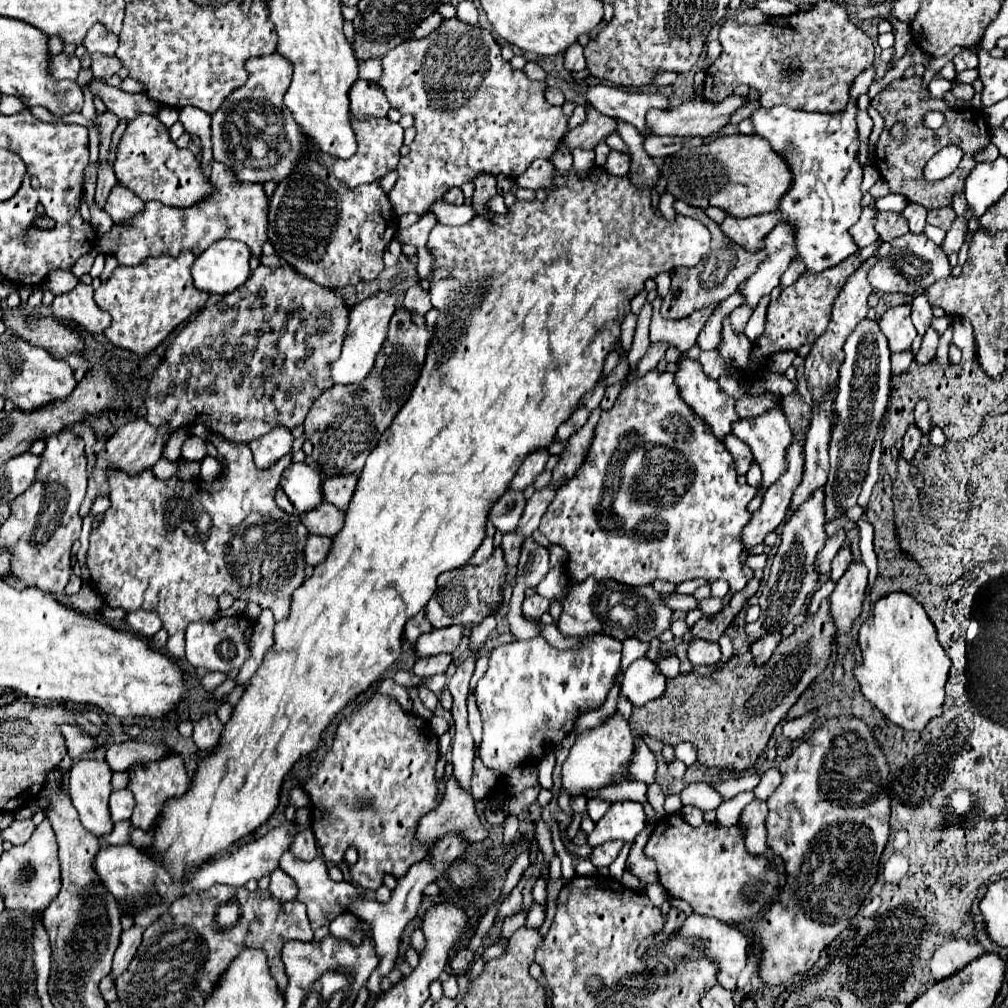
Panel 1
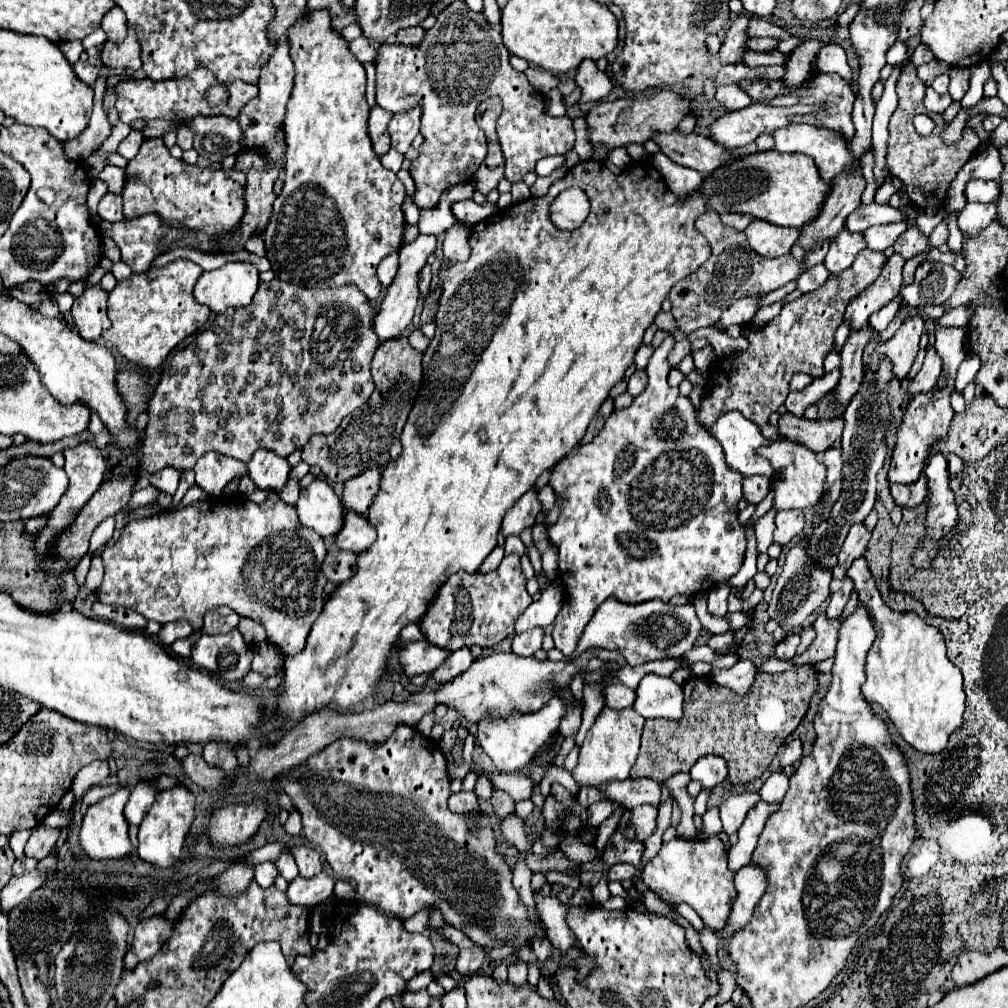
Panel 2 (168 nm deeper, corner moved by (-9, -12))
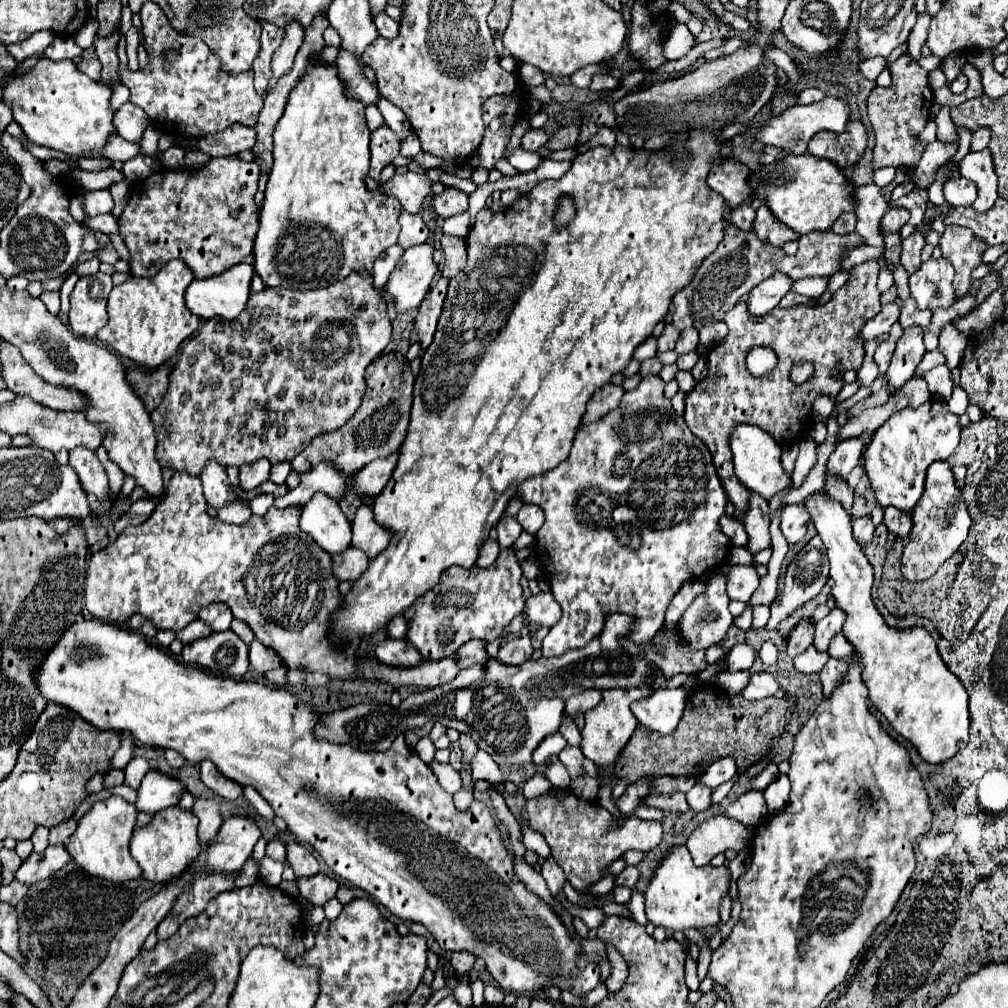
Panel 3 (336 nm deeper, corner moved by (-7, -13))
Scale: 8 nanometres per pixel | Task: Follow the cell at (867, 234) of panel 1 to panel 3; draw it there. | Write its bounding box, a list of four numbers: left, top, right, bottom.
[880,209,910,233]

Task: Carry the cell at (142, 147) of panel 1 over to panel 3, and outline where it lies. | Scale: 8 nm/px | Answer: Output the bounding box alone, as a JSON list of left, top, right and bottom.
[118,155,258,279]

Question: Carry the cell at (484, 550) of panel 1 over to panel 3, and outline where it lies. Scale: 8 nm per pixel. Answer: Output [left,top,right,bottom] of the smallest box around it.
[476,539,500,569]

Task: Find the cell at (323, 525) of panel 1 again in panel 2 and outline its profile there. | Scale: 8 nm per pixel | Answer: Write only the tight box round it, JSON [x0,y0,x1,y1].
[336,512,376,554]

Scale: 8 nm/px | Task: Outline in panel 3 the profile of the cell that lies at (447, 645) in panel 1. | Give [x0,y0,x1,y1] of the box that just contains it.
[374,639,422,667]

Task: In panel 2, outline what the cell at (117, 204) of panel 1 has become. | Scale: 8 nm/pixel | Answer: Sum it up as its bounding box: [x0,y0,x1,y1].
[98,194,124,222]

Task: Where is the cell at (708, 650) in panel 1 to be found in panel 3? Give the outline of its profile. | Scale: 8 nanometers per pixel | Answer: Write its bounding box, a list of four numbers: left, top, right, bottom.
[740,673,780,701]

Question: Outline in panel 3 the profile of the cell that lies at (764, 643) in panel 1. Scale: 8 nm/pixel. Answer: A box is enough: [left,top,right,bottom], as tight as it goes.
[786,621,814,657]

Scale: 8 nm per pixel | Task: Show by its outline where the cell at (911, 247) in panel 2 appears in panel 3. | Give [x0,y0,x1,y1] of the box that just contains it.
[902,233,924,275]

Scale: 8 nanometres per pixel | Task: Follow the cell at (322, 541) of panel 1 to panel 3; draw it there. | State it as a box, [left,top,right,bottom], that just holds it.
[332,547,368,581]

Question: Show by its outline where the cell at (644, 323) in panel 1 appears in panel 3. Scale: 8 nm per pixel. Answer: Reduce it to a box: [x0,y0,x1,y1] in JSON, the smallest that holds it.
[658,325,680,351]

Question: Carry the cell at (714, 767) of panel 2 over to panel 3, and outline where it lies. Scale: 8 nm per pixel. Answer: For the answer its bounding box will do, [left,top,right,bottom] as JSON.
[698,757,736,789]

